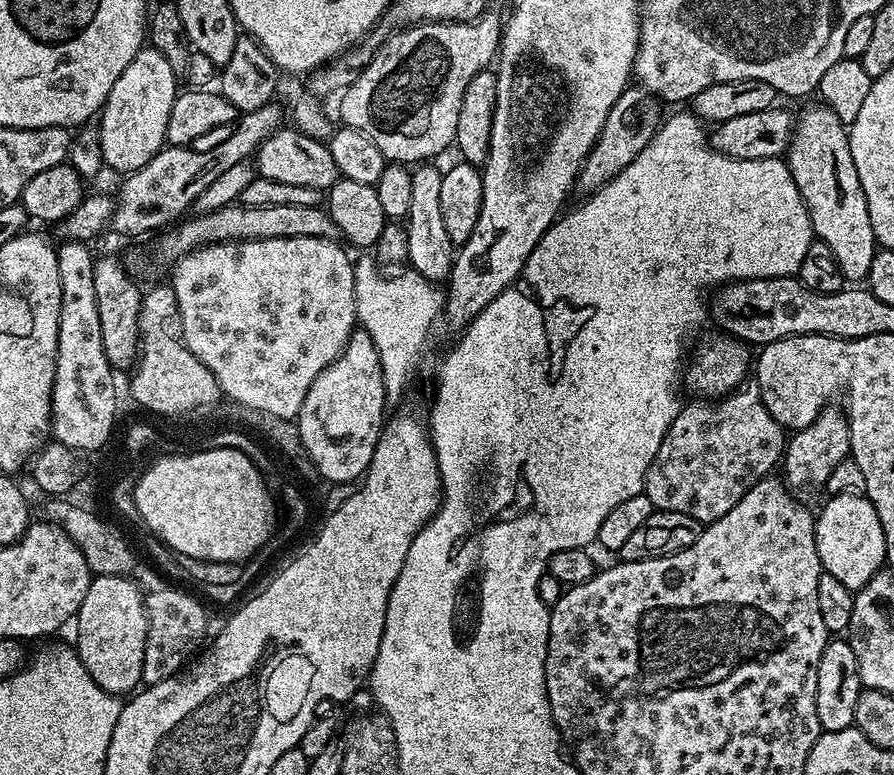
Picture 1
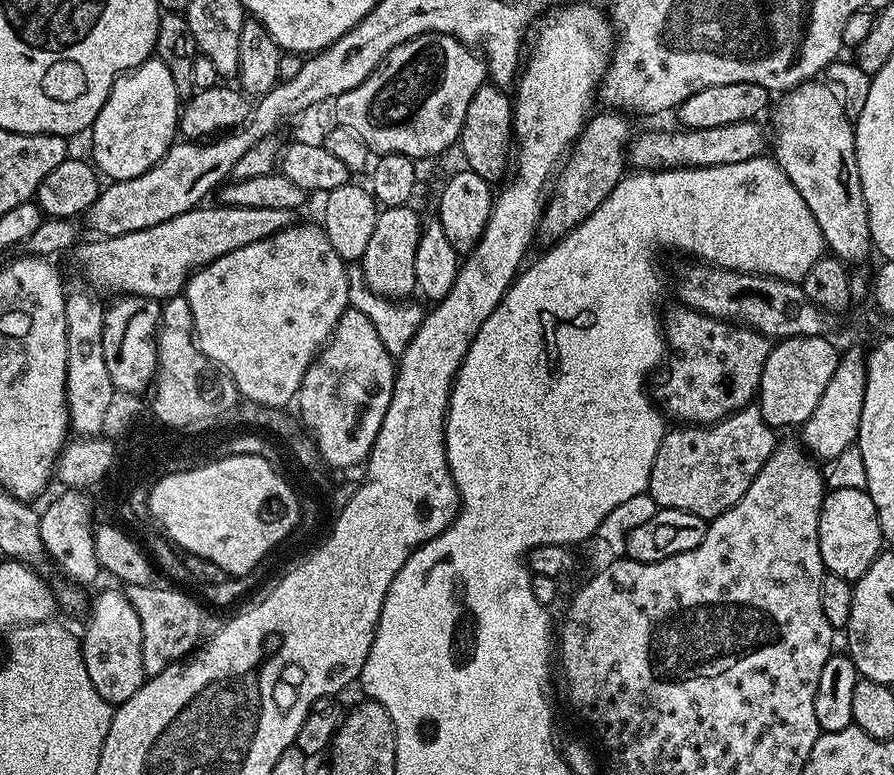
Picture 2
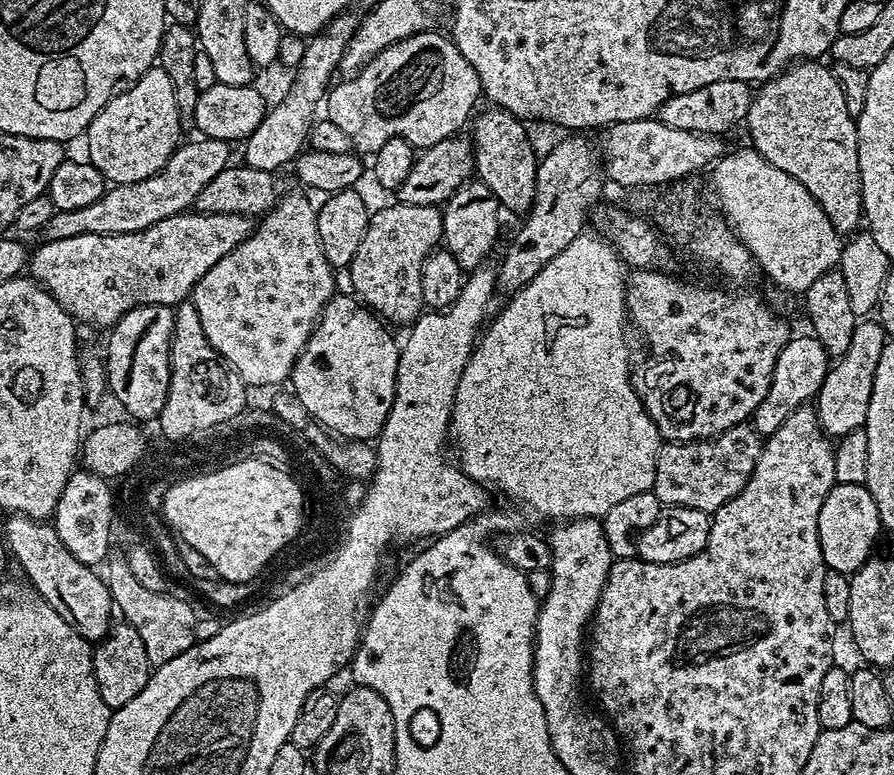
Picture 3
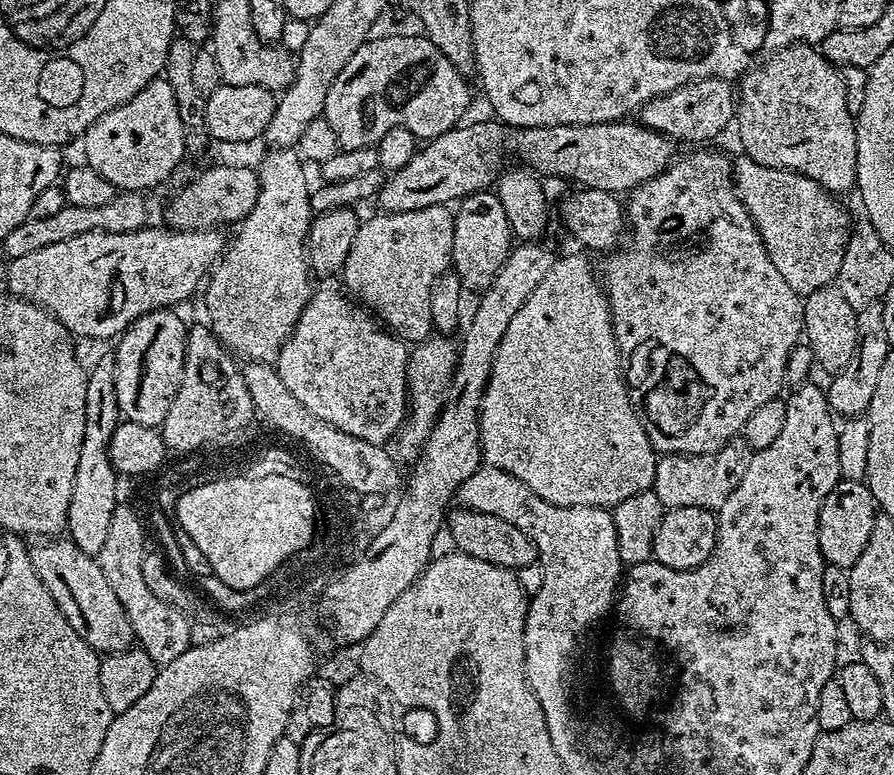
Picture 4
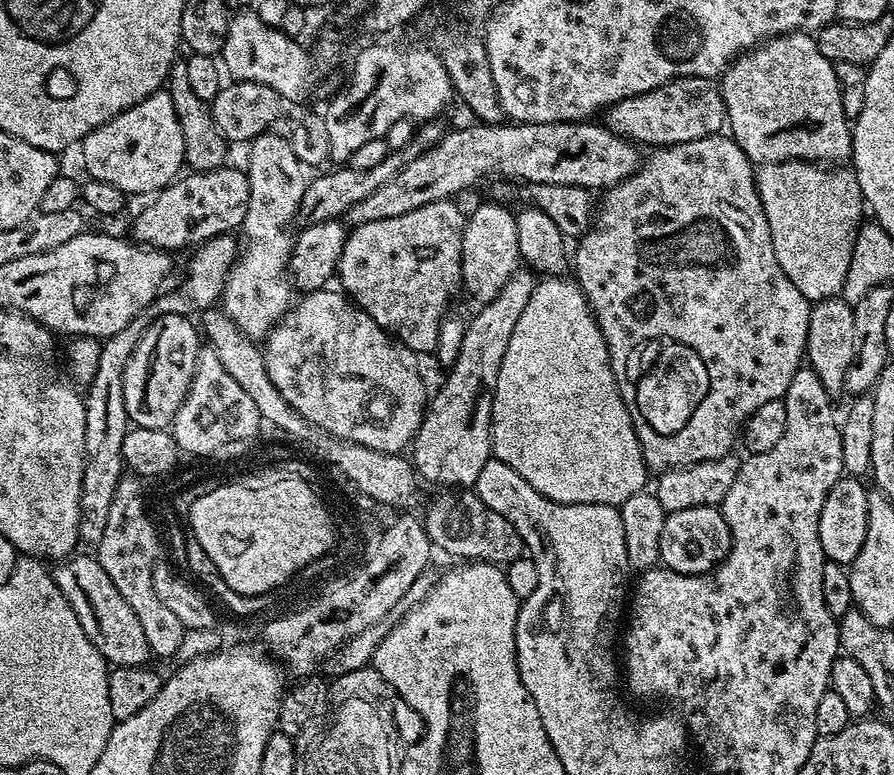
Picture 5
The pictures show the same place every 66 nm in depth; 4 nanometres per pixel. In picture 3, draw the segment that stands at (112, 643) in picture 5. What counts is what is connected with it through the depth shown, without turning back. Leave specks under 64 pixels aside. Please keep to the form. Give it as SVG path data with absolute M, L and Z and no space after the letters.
M15 514L7 517L4 524L3 543L8 545L8 551L20 563L22 571L28 575L33 584L35 595L45 600L50 607L58 610L66 622L74 626L74 630L89 642L99 642L108 635L110 621L114 616L112 595L108 589L105 577L100 576L91 564L78 562L66 546L62 546L62 538L58 538L55 527L43 520L32 520L29 516Z

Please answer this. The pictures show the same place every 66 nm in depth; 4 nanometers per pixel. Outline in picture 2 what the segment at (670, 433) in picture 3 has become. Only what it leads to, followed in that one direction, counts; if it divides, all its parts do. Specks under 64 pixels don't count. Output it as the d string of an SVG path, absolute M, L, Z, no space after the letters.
M677 312L672 315L672 320L669 320L667 326L662 329L665 337L666 344L669 349L672 348L676 353L671 356L667 361L666 367L663 369L664 377L656 384L656 392L654 391L654 400L657 405L662 409L663 415L665 417L671 418L673 416L676 422L683 422L688 426L707 426L710 424L717 424L720 420L725 420L726 417L731 416L733 412L736 412L739 408L749 407L757 399L758 393L760 391L760 379L762 378L762 370L766 366L766 358L771 354L774 347L773 341L767 336L763 336L761 332L756 332L753 328L746 328L739 324L731 324L730 326L725 326L724 324L713 323L712 320L700 319L700 316L692 315L689 312Z

